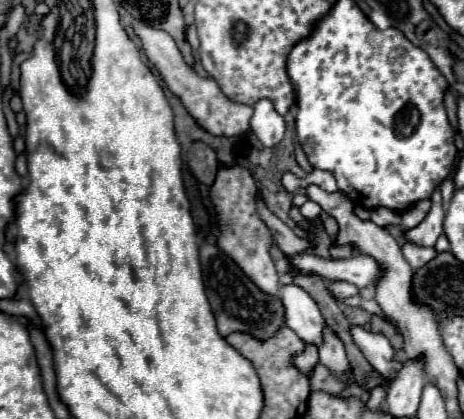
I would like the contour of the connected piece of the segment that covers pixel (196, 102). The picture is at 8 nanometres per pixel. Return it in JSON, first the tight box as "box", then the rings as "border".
{"box":[132,22,252,136],"border":[[[134,22],[132,24],[134,34],[140,38],[142,42],[142,50],[146,54],[146,58],[156,66],[160,78],[166,82],[166,86],[170,88],[172,94],[176,94],[182,104],[190,110],[190,114],[200,122],[200,126],[204,126],[208,132],[216,134],[216,136],[232,136],[232,134],[244,134],[250,128],[250,118],[252,118],[252,106],[248,104],[240,104],[234,100],[228,100],[220,86],[216,84],[216,80],[212,78],[200,78],[182,58],[176,42],[172,40],[172,36],[168,36],[164,30],[156,30],[156,28],[148,28],[144,24]]]}

